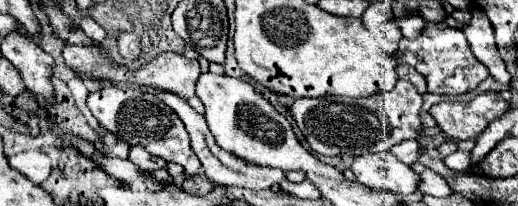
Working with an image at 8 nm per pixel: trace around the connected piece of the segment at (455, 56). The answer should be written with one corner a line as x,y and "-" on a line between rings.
427,22
415,40
401,40
399,50
395,52
397,64
413,66
419,74
425,76
429,92
433,94
447,94
447,96
459,96
475,90
487,76
489,70
473,58
473,52
469,50
469,44
465,42
465,34
457,28
449,28
445,22

